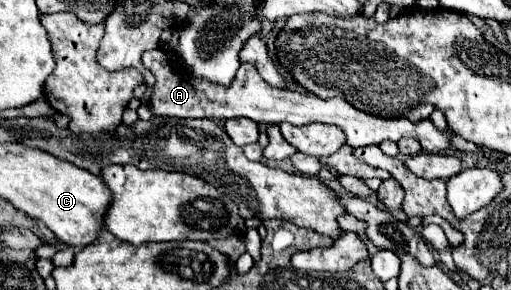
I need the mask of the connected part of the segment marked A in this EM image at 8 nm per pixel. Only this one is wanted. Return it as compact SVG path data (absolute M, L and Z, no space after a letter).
M153 49L145 51L141 57L141 63L155 75L157 83L153 87L153 115L165 115L165 117L179 117L179 119L191 119L191 117L209 117L209 119L233 119L233 117L247 117L261 123L291 123L291 125L307 125L313 121L319 123L331 123L343 129L347 135L347 143L351 147L367 147L367 145L381 145L383 141L399 141L403 137L415 137L429 153L439 151L453 151L449 137L455 135L451 129L439 131L431 121L421 121L419 125L411 123L409 119L379 119L375 115L367 115L341 97L335 99L319 99L311 93L297 93L289 89L277 89L267 85L251 65L241 65L235 73L229 87L221 87L217 83L211 83L201 77L193 77L185 71L185 67L179 63L179 57L169 49Z

